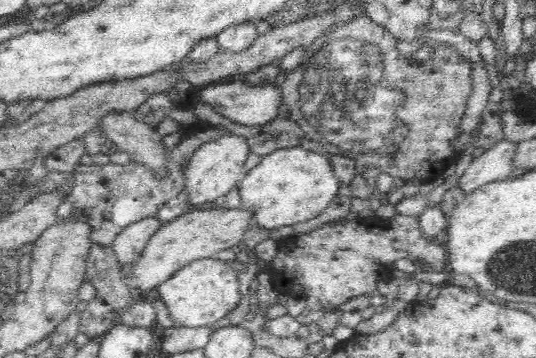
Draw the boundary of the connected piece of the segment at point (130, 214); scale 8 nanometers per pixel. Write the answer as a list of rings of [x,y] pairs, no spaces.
[[[195,122],[193,126],[191,124],[189,132],[191,136],[187,140],[173,147],[171,176],[165,183],[159,182],[155,179],[151,170],[133,160],[123,166],[112,163],[105,164],[105,166],[95,163],[92,166],[79,164],[76,167],[77,170],[74,170],[72,174],[75,188],[72,188],[72,192],[68,194],[69,200],[73,198],[73,202],[69,202],[65,197],[65,202],[60,210],[91,210],[93,208],[91,198],[93,198],[93,192],[95,192],[93,186],[101,180],[101,244],[111,245],[123,229],[139,220],[156,216],[158,211],[166,204],[166,201],[177,196],[185,188],[181,165],[187,164],[191,154],[205,141],[219,136],[220,131],[212,130],[211,126],[204,127]]]

